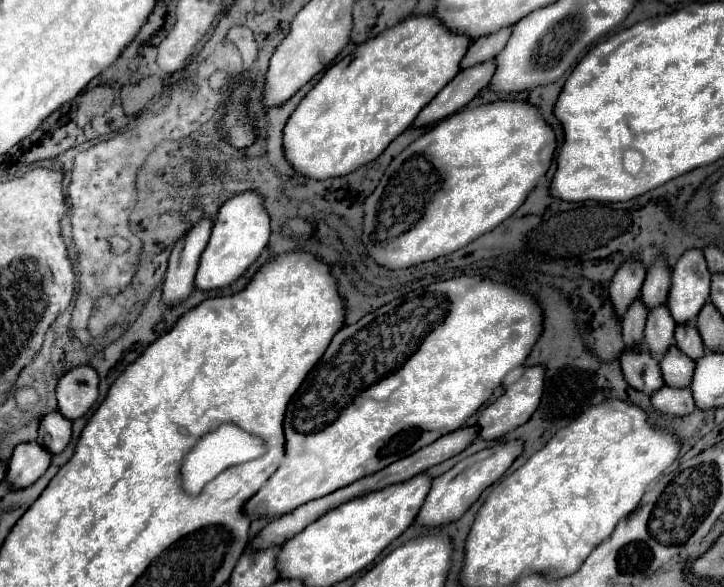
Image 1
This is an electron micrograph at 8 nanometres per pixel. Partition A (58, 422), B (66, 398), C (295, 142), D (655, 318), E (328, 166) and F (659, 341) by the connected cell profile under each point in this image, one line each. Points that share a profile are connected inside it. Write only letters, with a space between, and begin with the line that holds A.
A
B
C E
D F

